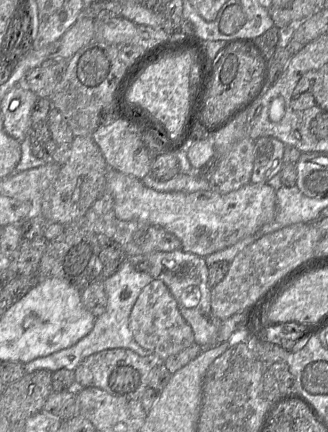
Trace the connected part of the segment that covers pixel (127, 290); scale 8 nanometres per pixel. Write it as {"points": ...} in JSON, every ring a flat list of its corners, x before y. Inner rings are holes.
{"points":[[125,260,119,270,104,280,104,288,107,295,107,308,104,313,95,318,92,330,73,346,62,349,45,357,39,357,24,364,25,374,38,370,55,372,61,368,75,370,76,367,88,356,108,349,130,349,140,356,153,357,153,353,140,346,129,326,132,308,142,289,153,280,152,275,146,271,139,271]]}

